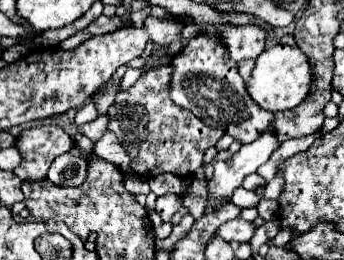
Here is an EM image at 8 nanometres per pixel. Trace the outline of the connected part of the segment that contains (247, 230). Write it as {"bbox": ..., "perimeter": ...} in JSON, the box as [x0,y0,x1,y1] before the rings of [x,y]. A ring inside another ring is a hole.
{"bbox":[216,220,254,242],"perimeter":[[[228,220],[226,224],[222,224],[218,230],[216,230],[216,238],[222,238],[226,242],[232,242],[232,240],[238,240],[238,242],[246,242],[254,236],[254,224],[252,222],[246,222],[246,220]]]}

